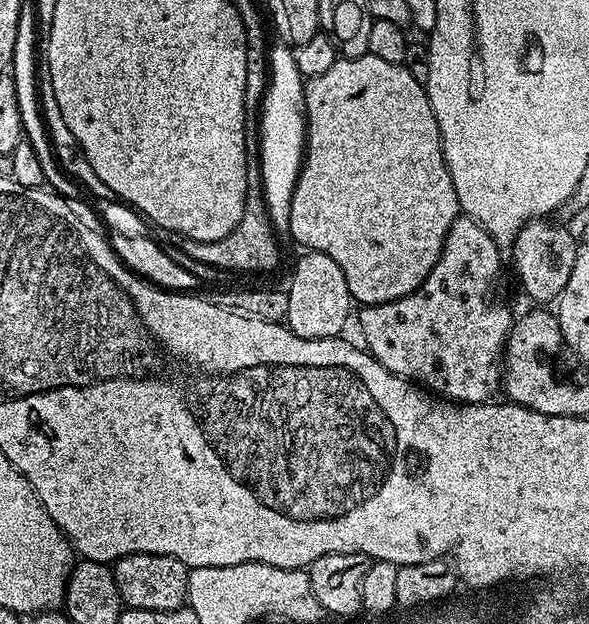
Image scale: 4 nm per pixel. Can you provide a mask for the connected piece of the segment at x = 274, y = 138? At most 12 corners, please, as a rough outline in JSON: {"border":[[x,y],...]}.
{"border":[[270,48],[259,124],[263,198],[276,234],[306,148],[305,79]]}

